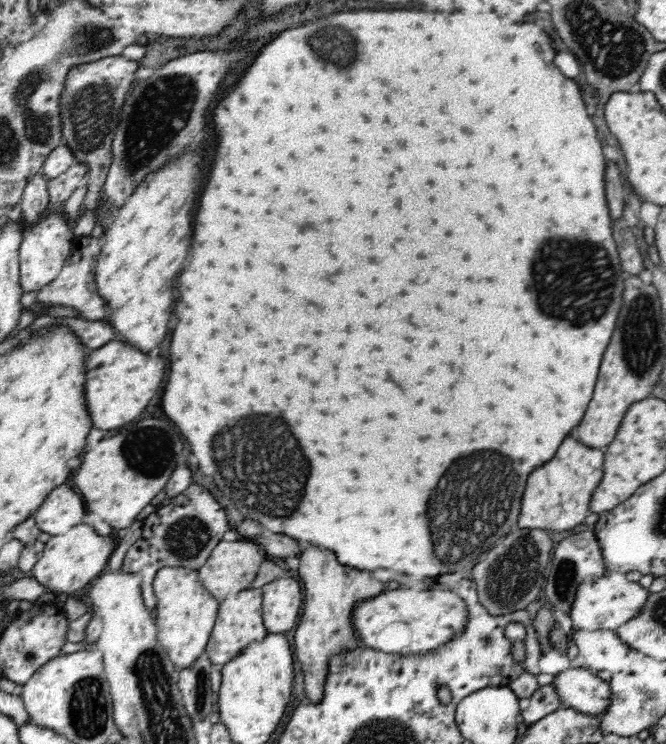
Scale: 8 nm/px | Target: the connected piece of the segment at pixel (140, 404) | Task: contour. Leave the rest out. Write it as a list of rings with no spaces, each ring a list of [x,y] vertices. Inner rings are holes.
[[[118,340],[94,350],[86,362],[86,400],[94,426],[112,430],[136,420],[146,410],[154,394],[160,390],[166,368],[166,358],[150,358],[138,348]]]

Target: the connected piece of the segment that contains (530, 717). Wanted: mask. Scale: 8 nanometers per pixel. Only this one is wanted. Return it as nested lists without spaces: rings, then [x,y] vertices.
[[[550,685],[540,686],[530,698],[527,698],[520,708],[521,724],[525,728],[548,714],[556,712],[561,707],[560,697],[556,693],[556,687]]]

